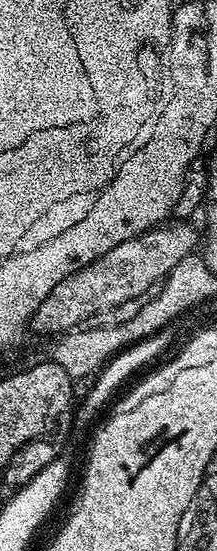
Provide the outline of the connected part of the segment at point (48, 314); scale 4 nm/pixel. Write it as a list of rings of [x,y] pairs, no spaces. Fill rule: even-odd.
[[[172,220],[167,224],[154,226],[151,230],[118,244],[118,248],[110,248],[106,256],[94,260],[86,268],[66,276],[61,282],[54,284],[50,296],[46,296],[42,304],[38,304],[32,314],[31,329],[36,329],[40,334],[59,336],[83,327],[92,320],[87,318],[92,318],[95,314],[116,310],[135,298],[143,299],[153,287],[168,277],[178,260],[197,249],[196,230],[192,224],[188,220]]]

